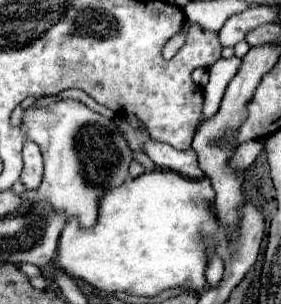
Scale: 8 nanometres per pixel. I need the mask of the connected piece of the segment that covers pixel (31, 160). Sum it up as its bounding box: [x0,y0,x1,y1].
[20,141,42,189]

